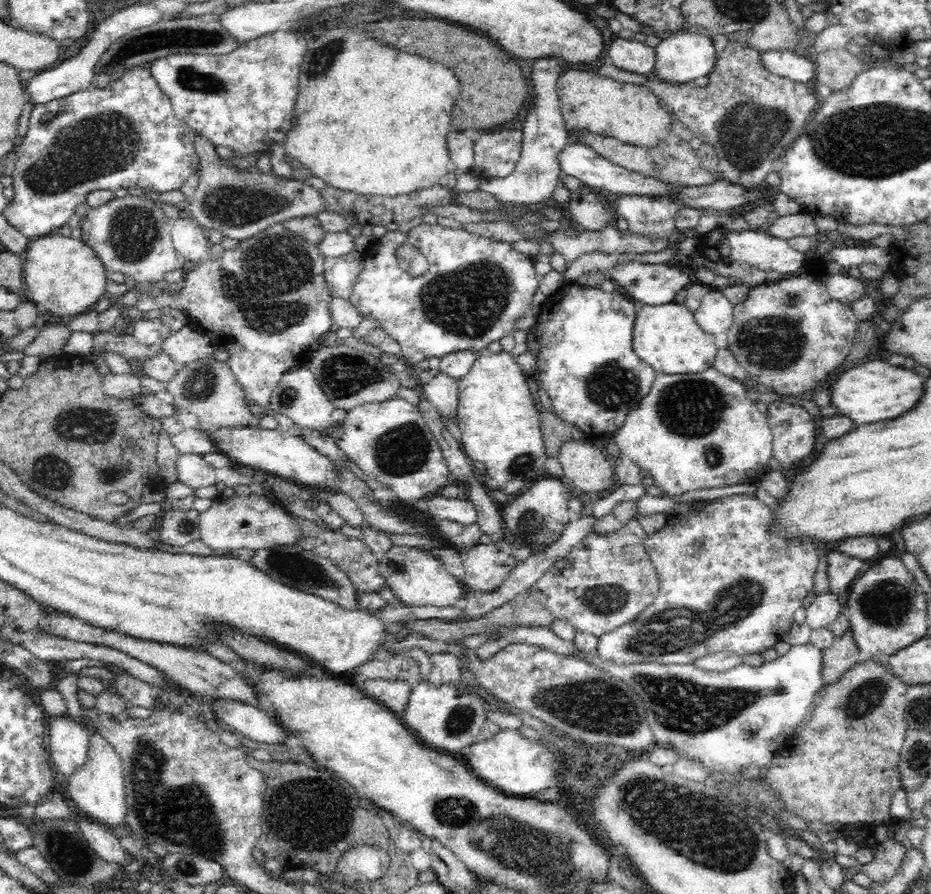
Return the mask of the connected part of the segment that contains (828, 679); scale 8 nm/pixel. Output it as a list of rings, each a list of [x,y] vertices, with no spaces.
[[[852,629],[834,640],[832,646],[822,652],[822,686],[837,681],[860,660],[860,651],[854,642]]]

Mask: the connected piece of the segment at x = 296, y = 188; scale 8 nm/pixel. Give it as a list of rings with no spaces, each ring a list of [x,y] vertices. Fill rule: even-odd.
[[[202,136],[195,138],[195,149],[200,159],[196,172],[199,183],[188,199],[188,208],[190,216],[206,231],[214,228],[224,237],[240,241],[266,230],[272,224],[326,211],[322,193],[301,180],[300,175],[276,176],[271,171],[254,173],[232,167],[227,161],[218,159],[216,145]]]

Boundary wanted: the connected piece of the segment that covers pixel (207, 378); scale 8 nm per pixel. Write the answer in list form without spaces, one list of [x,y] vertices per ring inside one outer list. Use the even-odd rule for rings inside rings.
[[[212,355],[187,363],[166,383],[166,390],[174,397],[175,409],[184,408],[195,414],[204,426],[257,425],[262,417],[262,411],[248,405],[244,389],[234,377],[228,362],[220,362]]]

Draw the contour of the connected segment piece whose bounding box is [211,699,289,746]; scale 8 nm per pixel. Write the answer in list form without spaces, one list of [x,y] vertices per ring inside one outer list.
[[[215,699],[211,704],[211,712],[218,721],[228,724],[232,732],[238,736],[266,742],[277,746],[286,742],[289,733],[278,722],[274,722],[268,713],[254,704],[244,704],[228,699]]]

